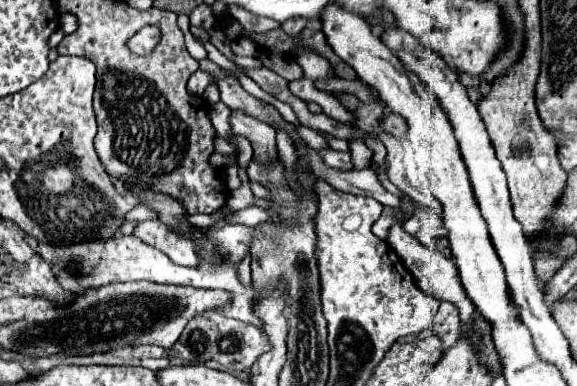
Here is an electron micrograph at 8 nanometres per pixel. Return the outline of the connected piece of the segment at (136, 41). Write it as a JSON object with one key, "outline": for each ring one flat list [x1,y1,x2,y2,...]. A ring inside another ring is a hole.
{"outline":[[144,26,128,40,128,48,138,56,146,56,148,52,152,52,152,48,156,48,156,44,160,42,160,36,162,34,158,26]]}

